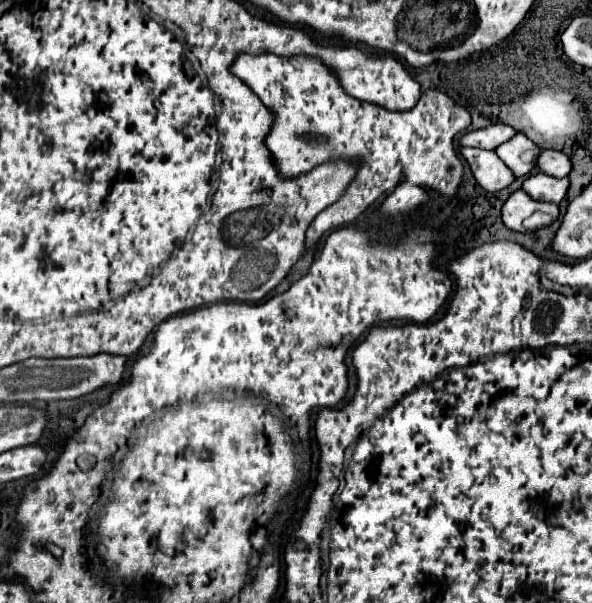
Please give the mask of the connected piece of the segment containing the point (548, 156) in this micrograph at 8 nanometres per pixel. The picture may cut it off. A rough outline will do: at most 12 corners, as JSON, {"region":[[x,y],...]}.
{"region":[[543,150],[541,172],[565,178],[571,172],[569,156]]}

